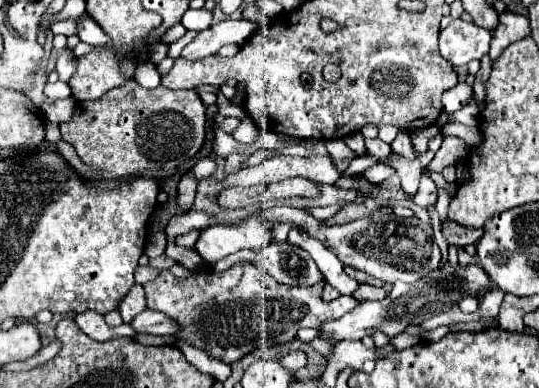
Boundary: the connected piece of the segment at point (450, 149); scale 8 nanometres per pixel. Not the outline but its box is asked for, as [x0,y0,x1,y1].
[427,136,469,172]

